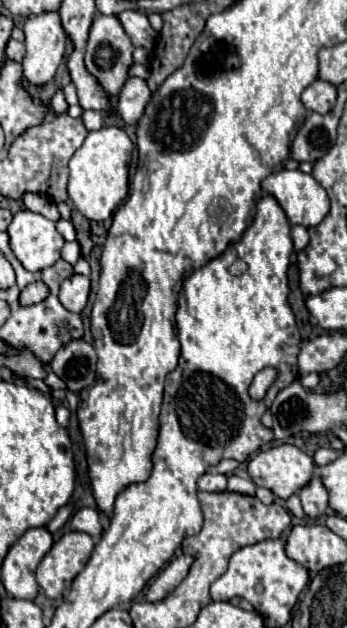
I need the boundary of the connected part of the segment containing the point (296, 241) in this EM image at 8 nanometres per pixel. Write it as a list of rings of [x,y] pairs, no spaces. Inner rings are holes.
[[[294,225],[291,228],[294,249],[296,253],[300,253],[308,245],[310,236],[307,228],[302,225]]]

